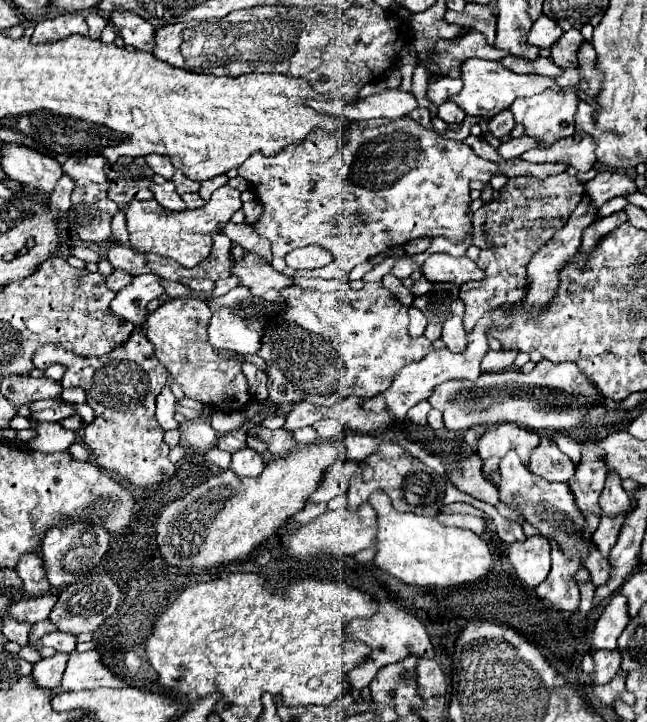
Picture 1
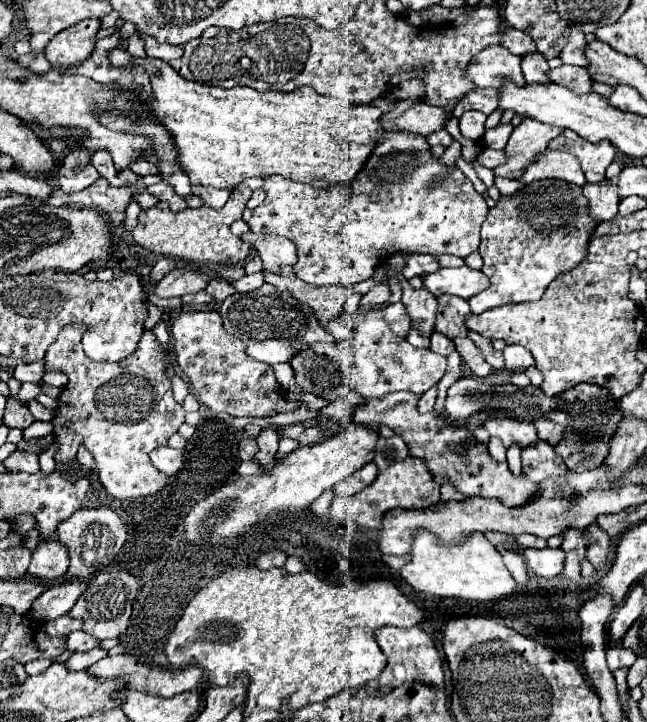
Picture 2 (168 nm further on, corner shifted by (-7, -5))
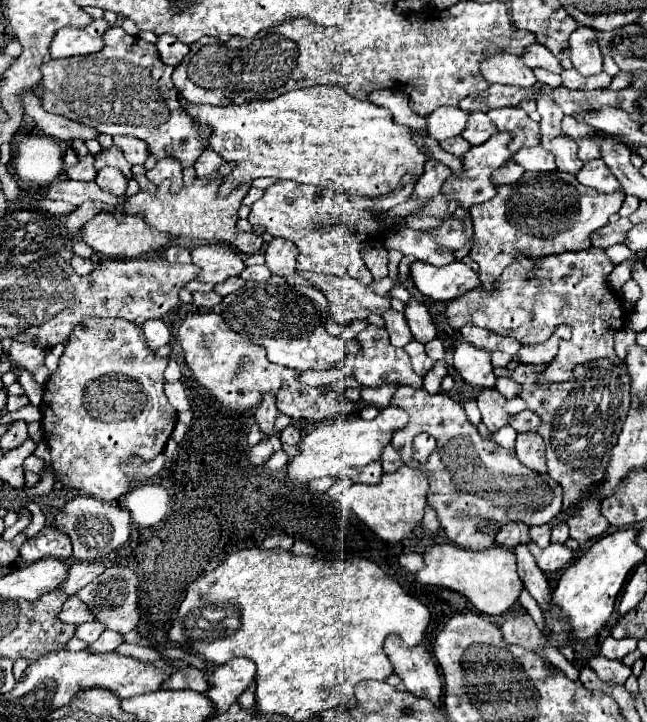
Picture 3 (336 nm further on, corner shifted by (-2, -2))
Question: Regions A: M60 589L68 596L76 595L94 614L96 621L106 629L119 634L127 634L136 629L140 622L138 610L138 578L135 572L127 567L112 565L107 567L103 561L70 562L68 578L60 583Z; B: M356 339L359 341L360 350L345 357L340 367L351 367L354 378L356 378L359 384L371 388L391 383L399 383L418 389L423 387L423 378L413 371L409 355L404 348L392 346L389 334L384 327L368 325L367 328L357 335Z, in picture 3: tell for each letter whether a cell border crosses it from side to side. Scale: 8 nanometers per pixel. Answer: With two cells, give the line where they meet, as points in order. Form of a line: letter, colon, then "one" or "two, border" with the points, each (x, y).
A: two, border (107, 569), (84, 585), (76, 594)
B: one

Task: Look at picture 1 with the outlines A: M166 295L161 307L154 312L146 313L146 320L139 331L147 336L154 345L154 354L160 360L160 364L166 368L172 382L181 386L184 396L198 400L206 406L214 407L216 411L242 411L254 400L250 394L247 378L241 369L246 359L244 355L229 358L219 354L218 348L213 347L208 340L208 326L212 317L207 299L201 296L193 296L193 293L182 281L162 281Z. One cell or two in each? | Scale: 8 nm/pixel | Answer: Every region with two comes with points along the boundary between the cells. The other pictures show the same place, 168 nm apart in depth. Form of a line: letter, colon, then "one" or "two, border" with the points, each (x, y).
A: two, border (192, 296), (178, 297), (165, 298)

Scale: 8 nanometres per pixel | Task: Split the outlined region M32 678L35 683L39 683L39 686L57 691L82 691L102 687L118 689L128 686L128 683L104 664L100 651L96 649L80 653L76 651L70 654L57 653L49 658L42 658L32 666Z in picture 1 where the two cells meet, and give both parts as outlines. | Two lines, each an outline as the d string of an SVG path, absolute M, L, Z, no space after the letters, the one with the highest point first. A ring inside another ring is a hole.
M100 651L70 652L67 669L63 673L62 691L82 691L96 688L127 687L118 675L102 661Z
M57 653L49 658L42 658L32 666L32 678L44 688L61 690L63 673L67 669L69 654Z

